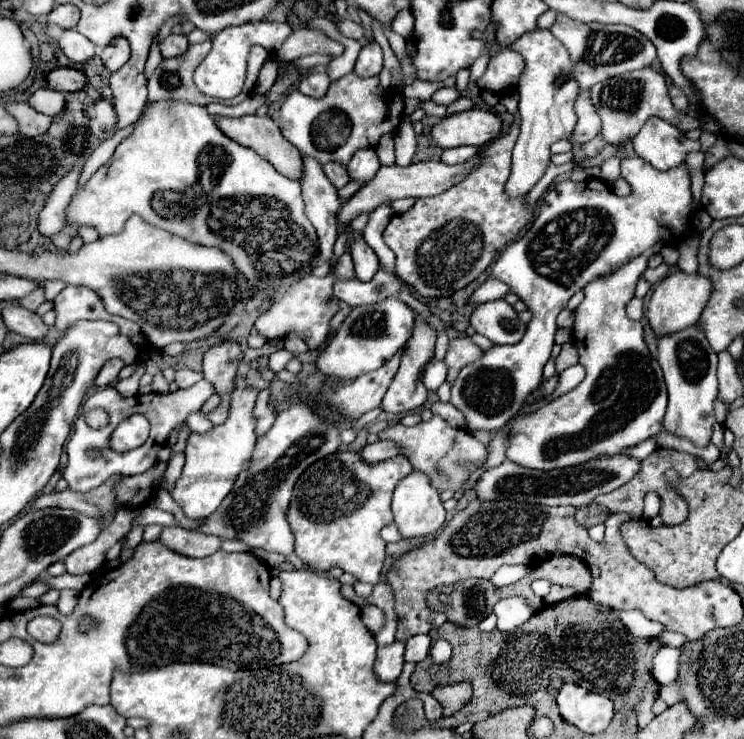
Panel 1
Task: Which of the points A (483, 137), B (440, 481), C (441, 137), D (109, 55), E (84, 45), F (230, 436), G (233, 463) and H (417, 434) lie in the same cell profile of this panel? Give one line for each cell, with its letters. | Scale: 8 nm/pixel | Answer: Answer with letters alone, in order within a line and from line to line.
A C
B H
D
E
F G

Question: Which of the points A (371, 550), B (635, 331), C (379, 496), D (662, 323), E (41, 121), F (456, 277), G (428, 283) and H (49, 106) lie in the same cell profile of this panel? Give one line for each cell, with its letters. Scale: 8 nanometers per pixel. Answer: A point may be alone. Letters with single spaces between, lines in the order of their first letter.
A C
B
D
E
F G
H

